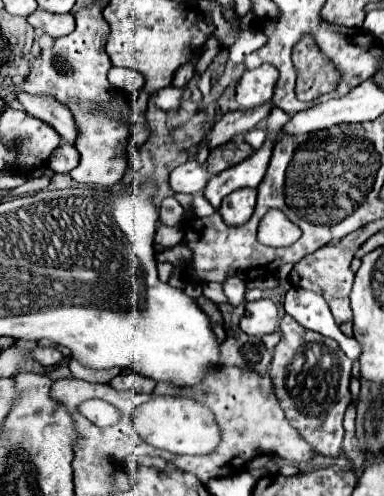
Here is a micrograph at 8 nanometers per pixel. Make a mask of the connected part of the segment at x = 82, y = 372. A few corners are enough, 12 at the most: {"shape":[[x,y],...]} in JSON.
{"shape":[[69,362],[73,378],[107,384],[113,378],[113,368],[93,370]]}

